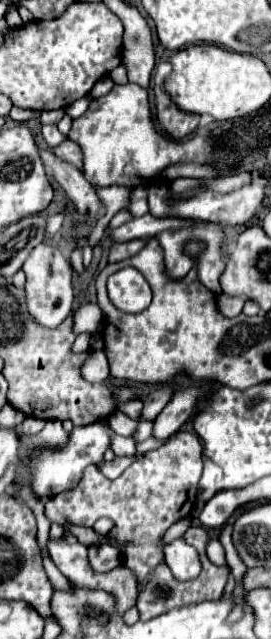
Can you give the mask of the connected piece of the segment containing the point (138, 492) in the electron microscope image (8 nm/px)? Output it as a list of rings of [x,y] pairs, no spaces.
[[[179,430],[173,434],[167,444],[157,450],[147,452],[143,458],[135,460],[119,478],[105,478],[97,466],[89,466],[83,474],[83,480],[75,490],[63,492],[53,500],[47,500],[47,518],[57,524],[73,524],[73,526],[93,526],[99,518],[111,518],[117,528],[113,536],[121,542],[127,542],[123,550],[123,564],[133,568],[139,578],[139,602],[137,608],[141,612],[141,620],[151,620],[175,606],[195,604],[203,600],[217,600],[223,596],[229,568],[215,566],[207,558],[205,546],[209,536],[203,528],[189,528],[185,532],[185,540],[197,548],[203,570],[193,582],[179,582],[173,578],[169,568],[163,562],[163,532],[177,520],[189,516],[195,504],[197,482],[203,470],[203,446],[193,432]]]

